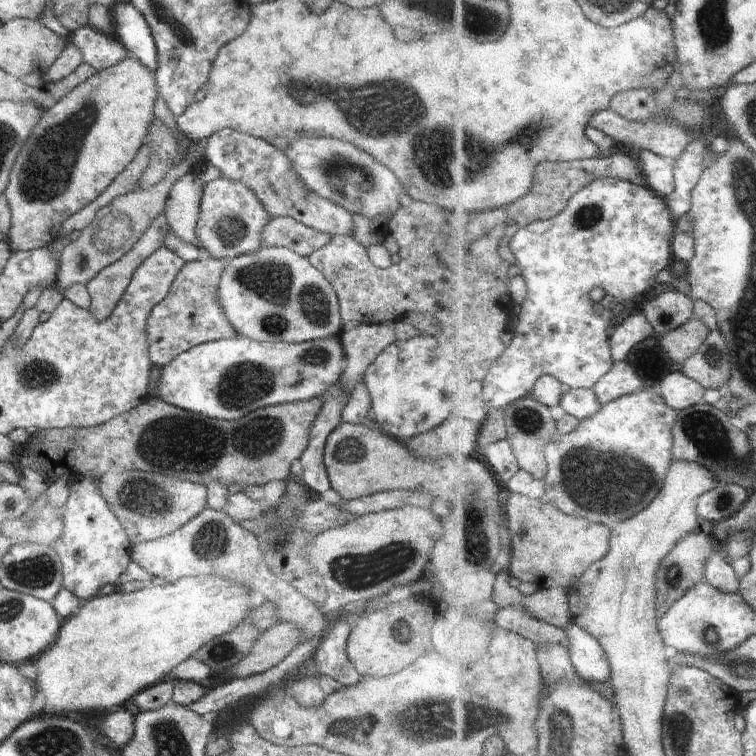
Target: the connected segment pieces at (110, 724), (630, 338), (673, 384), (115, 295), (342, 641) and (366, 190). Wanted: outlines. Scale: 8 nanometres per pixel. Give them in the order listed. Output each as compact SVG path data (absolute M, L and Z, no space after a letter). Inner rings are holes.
M126 707L113 709L105 713L105 720L99 726L99 732L123 748L134 736L134 721L134 716Z
M644 311L626 319L617 328L613 329L611 345L616 362L626 361L630 352L640 342L644 342L648 336L652 336L654 330L655 326L652 326L651 320Z
M684 371L670 373L659 387L665 401L679 411L704 402L707 389L699 380L689 377Z
M164 212L160 214L157 220L151 222L149 229L140 237L140 240L128 251L120 260L113 262L106 268L103 268L90 282L87 290L91 298L91 305L88 309L95 319L104 320L108 318L118 301L124 296L128 285L132 280L133 272L151 255L154 254L160 247L163 246L163 238L170 231L169 224L166 221Z
M343 617L331 623L312 656L320 673L332 676L344 686L356 684L363 677L347 655L346 645L351 627Z
M302 137L290 141L286 156L293 162L294 170L303 181L321 197L331 200L346 209L350 214L360 213L369 219L386 217L390 220L404 200L407 200L405 189L397 176L378 164L370 154L330 137Z

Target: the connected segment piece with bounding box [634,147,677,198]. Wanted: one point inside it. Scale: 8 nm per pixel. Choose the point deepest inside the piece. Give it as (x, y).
(659, 172)

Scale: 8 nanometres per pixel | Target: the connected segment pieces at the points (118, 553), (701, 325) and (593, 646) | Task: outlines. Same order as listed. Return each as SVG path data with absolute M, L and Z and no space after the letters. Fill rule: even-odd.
M90 477L71 481L69 496L63 506L63 531L60 538L57 538L52 544L61 560L63 587L76 595L82 602L98 596L98 590L106 584L119 586L120 575L131 561L132 544L130 539L116 515L110 510L105 498L100 494L97 482L96 479Z
M698 318L688 321L686 325L673 330L664 336L662 346L670 358L683 366L683 364L696 354L706 339L710 336L712 330L704 320Z
M576 624L566 630L571 640L572 660L581 676L590 683L610 684L612 665L598 638Z

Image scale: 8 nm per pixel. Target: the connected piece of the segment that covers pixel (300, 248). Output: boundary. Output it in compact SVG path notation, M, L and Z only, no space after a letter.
M272 217L261 232L261 248L286 247L304 258L330 241L330 235L312 230L290 217Z

